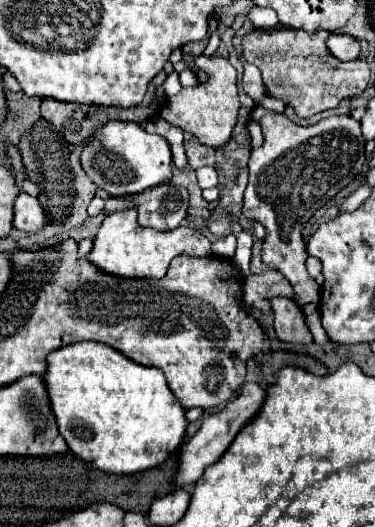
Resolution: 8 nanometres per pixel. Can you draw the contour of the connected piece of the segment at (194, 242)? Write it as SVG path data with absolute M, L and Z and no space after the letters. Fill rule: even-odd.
M129 208L113 212L105 218L93 242L93 250L89 252L89 260L97 268L123 278L163 278L169 268L169 262L177 254L193 254L193 256L211 254L211 242L195 226L179 226L167 232L139 226L137 210Z

